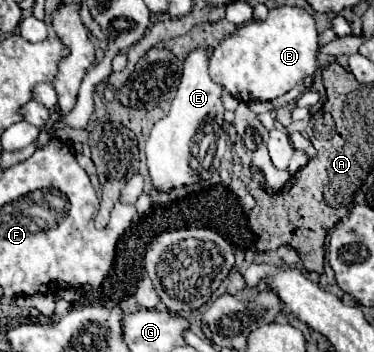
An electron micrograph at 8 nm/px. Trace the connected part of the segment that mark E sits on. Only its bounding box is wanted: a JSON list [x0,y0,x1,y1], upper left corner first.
[146,49,224,191]

